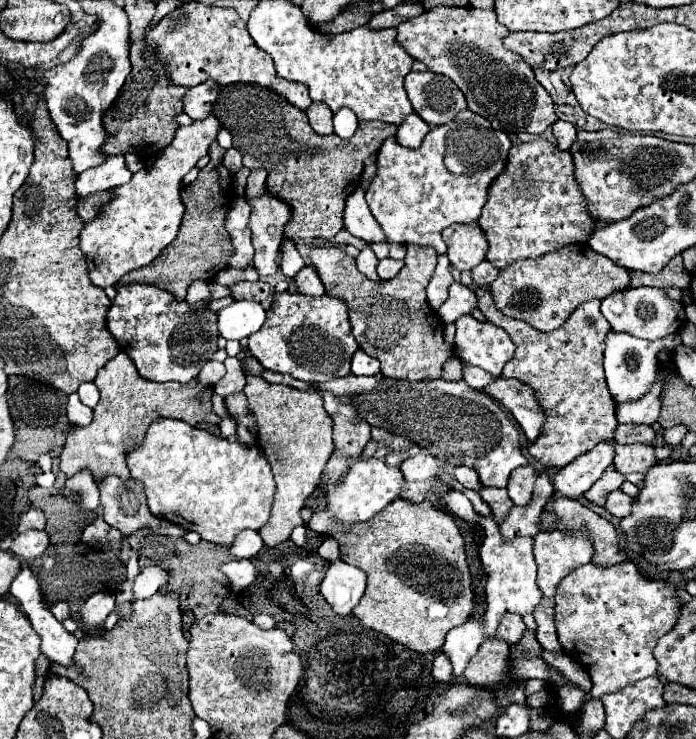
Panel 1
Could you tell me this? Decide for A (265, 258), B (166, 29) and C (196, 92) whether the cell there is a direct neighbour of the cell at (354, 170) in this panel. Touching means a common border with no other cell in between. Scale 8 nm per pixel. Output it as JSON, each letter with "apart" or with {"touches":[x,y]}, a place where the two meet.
{"A":{"touches":[287,204]},"B":{"touches":[267,88]},"C":{"touches":[215,100]}}

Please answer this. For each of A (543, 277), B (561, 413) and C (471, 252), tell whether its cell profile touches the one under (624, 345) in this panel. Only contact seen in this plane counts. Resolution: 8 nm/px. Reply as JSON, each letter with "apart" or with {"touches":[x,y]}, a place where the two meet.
{"A":"apart","B":{"touches":[604,370]},"C":"apart"}

